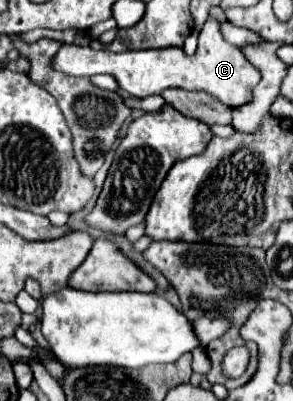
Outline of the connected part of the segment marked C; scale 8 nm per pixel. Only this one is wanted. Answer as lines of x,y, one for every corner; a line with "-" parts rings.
208,19
200,31
198,49
194,55
186,55
182,47
166,47
164,51
124,51
112,53
106,49
62,45
58,55
52,59
52,69
64,75
90,77
98,73
112,75
120,89
132,97
146,97
152,93
162,93
168,87
180,87
188,91
206,91
218,97
228,107
242,107
248,103
252,89
260,81
260,71
244,59
238,47
228,45
220,37
220,27
216,19

